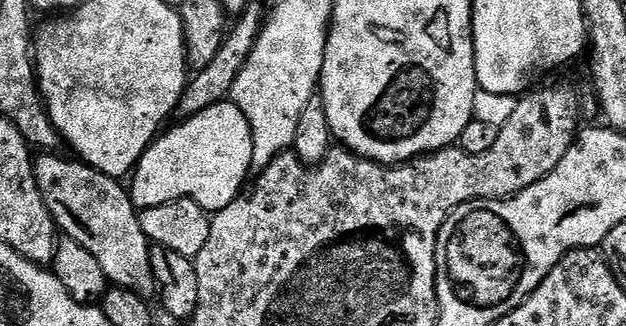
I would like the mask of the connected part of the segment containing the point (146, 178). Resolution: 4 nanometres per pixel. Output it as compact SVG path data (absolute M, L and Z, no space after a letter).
M225 101L177 124L173 131L165 130L153 141L136 162L130 175L132 204L143 209L189 199L209 213L226 209L226 205L241 198L253 174L254 137L250 121L246 121L238 105Z

